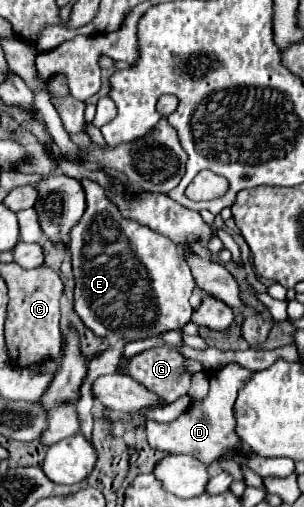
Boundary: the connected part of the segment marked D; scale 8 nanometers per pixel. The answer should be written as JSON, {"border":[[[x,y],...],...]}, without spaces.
{"border":[[[228,364],[220,370],[216,370],[210,378],[210,392],[202,402],[194,402],[190,404],[188,412],[184,412],[178,420],[168,422],[168,424],[160,424],[150,420],[146,424],[146,434],[148,434],[148,444],[154,450],[164,450],[170,454],[188,454],[198,458],[202,464],[212,466],[214,462],[220,462],[222,458],[230,458],[230,456],[238,456],[238,448],[240,448],[240,438],[234,430],[236,426],[236,418],[234,418],[234,402],[236,402],[236,394],[238,390],[248,382],[248,378],[254,376],[254,370],[242,366],[242,364]]]}

